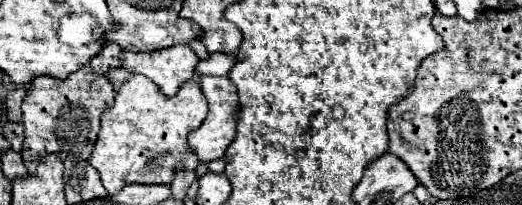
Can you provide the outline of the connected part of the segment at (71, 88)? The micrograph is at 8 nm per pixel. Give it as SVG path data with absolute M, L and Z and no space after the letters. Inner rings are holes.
M81 67L71 73L67 79L55 79L49 75L35 77L29 83L27 97L23 101L23 163L29 173L37 171L39 157L45 153L59 153L63 159L87 159L93 151L97 133L99 133L99 117L103 109L113 103L115 91L107 75L95 73L91 67Z

